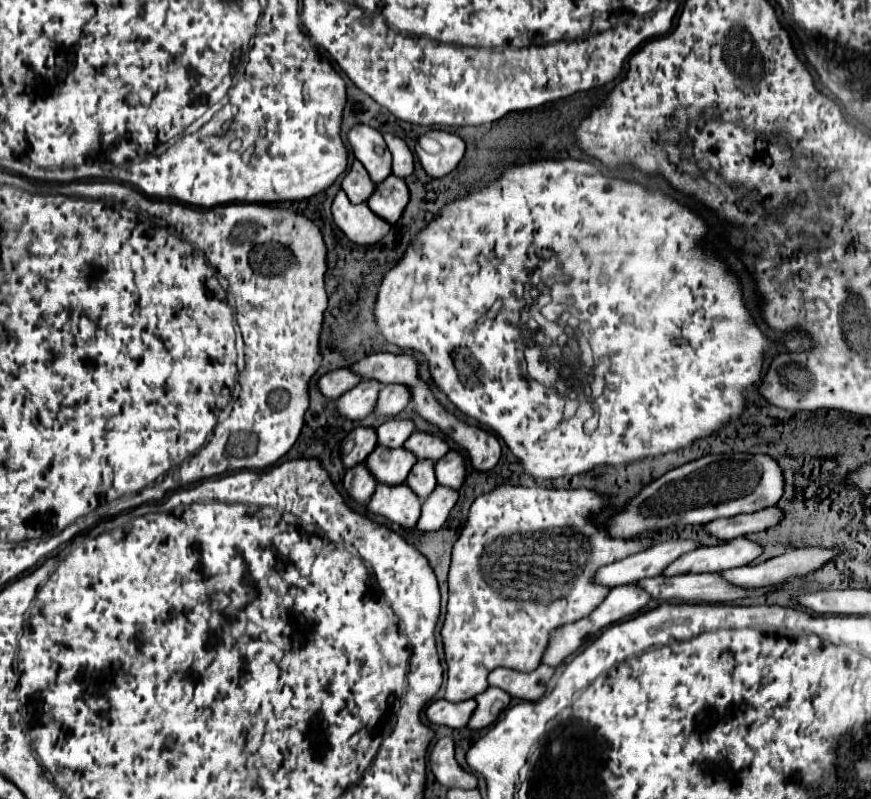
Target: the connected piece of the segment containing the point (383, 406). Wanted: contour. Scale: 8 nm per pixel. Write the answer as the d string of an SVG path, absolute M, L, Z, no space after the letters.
M389 383L381 389L379 393L379 401L375 407L377 415L387 415L387 417L395 417L399 415L411 401L411 391L407 385L401 383Z

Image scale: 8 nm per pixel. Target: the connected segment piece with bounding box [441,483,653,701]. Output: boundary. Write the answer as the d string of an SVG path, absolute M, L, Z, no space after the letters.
M507 483L497 485L493 491L483 493L473 501L461 535L453 545L449 567L449 603L441 629L445 661L449 667L447 701L465 701L483 693L489 687L487 675L497 667L509 667L523 673L539 667L551 633L587 617L603 597L609 595L609 587L593 583L591 577L595 571L653 545L653 539L649 537L615 539L595 521L589 521L605 507L609 507L609 497L585 487L547 489L539 485L523 487Z

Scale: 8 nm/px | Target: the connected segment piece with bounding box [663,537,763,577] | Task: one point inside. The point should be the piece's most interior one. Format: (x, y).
(740, 551)

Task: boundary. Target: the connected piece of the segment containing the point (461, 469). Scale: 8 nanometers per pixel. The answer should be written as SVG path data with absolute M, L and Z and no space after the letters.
M451 449L435 465L435 475L437 475L439 485L459 489L465 481L465 473L467 473L467 463L465 463L465 457L461 455L459 449Z

